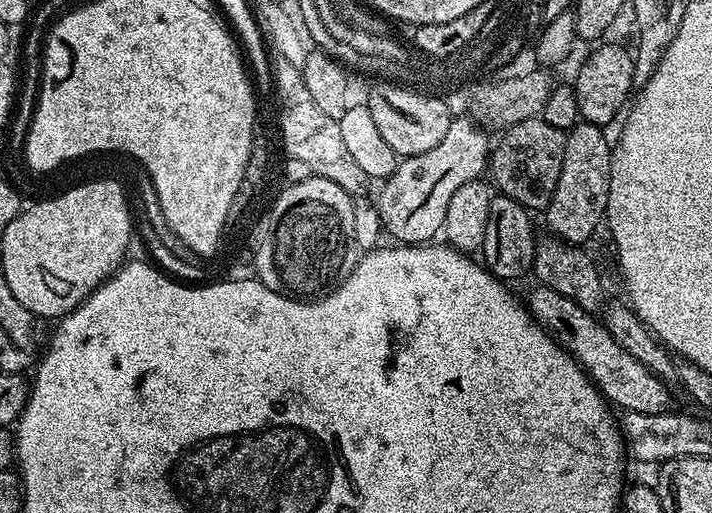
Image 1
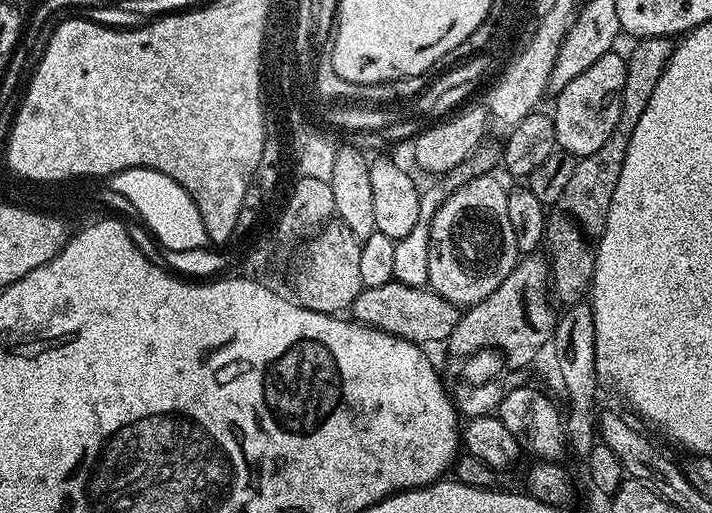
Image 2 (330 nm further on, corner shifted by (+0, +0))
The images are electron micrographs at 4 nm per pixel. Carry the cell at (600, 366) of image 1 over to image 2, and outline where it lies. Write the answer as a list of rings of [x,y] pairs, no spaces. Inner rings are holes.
[[[393,282],[386,286],[361,288],[352,303],[350,316],[355,323],[365,324],[367,328],[377,328],[412,344],[428,346],[431,340],[447,341],[456,325],[458,309],[427,287],[415,288]]]

